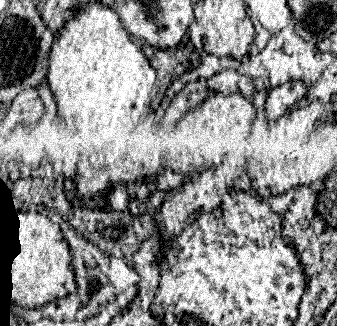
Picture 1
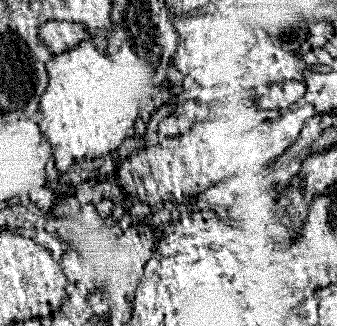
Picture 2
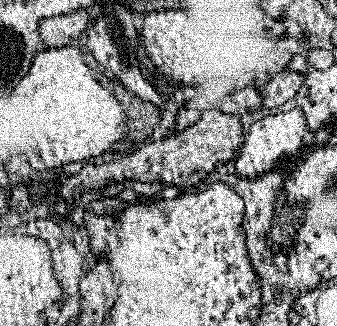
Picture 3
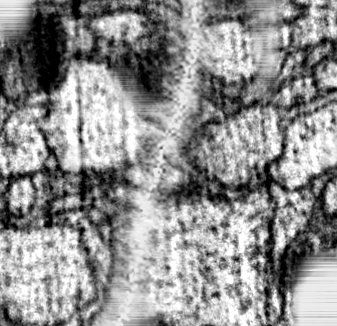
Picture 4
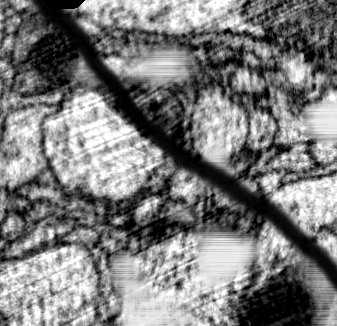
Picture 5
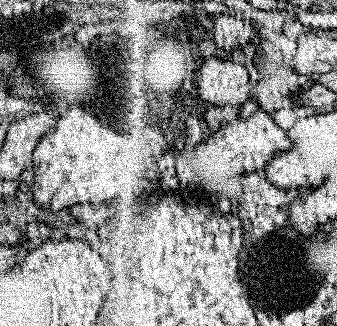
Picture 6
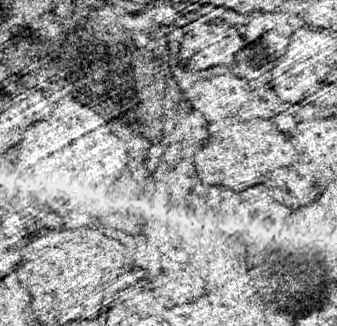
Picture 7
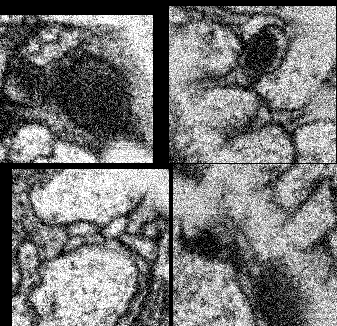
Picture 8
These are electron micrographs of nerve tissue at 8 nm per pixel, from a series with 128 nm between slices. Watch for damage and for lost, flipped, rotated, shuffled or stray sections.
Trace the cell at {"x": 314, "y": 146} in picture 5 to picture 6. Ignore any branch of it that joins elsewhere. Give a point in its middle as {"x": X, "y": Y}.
{"x": 336, "y": 81}

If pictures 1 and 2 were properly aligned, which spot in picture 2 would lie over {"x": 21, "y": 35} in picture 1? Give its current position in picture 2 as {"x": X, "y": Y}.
{"x": 6, "y": 56}

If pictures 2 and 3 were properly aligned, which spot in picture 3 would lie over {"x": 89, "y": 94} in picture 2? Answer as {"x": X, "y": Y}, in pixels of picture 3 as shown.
{"x": 67, "y": 85}

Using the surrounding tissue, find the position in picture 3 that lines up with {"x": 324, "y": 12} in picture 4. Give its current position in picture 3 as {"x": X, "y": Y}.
{"x": 291, "y": 28}

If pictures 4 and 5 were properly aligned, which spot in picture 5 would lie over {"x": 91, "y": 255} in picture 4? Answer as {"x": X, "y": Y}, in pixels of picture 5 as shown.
{"x": 87, "y": 273}

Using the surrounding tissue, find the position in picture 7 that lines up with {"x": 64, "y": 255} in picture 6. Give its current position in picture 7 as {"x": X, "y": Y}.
{"x": 65, "y": 242}

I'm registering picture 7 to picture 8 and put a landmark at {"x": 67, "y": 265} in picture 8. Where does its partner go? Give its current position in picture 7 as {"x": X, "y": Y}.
{"x": 59, "y": 247}

